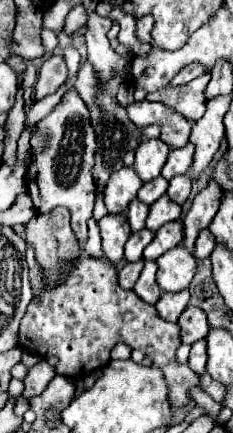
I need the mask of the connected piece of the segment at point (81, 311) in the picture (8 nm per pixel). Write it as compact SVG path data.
M81 256L61 286L45 286L39 302L29 304L19 328L19 346L25 352L41 358L57 356L59 374L75 380L107 366L109 352L117 342L141 348L153 364L163 368L165 380L169 380L169 400L175 408L191 402L189 390L201 386L201 380L189 364L175 362L175 352L181 346L179 324L161 320L155 306L145 304L133 290L123 290L117 284L117 268L105 258Z

